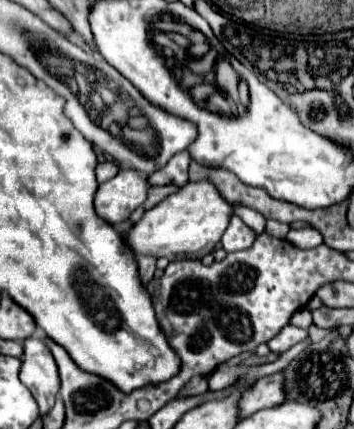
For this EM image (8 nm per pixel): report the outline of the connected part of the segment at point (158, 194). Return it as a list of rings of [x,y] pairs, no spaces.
[[[175,185],[149,187],[149,193],[147,193],[147,199],[145,199],[143,207],[145,207],[145,209],[151,209],[151,207],[155,207],[159,201],[163,201],[167,195],[171,195],[171,193],[175,193],[175,191],[177,191],[177,187],[175,187]]]

